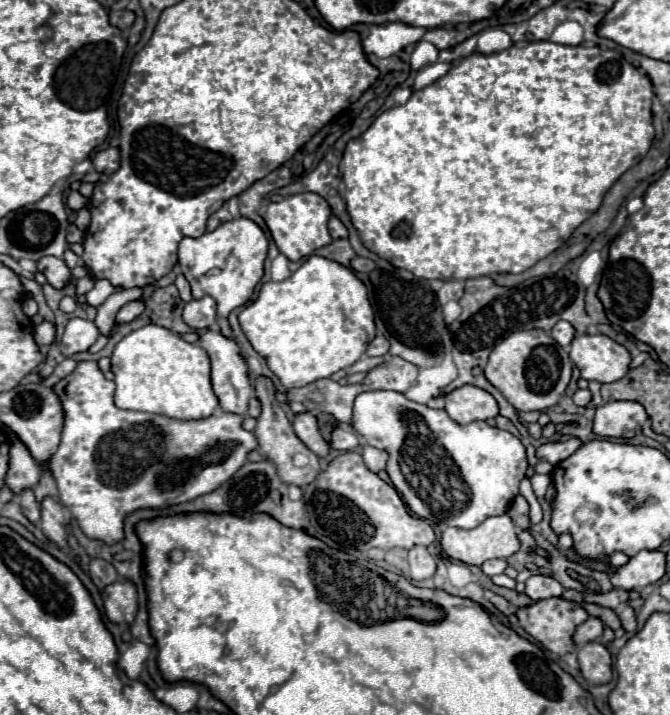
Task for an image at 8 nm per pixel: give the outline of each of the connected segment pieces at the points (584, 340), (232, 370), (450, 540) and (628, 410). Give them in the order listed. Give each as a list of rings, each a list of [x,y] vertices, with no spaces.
[[[578,335],[570,345],[570,359],[588,381],[612,383],[630,369],[630,353],[606,335]]]
[[[206,329],[198,337],[198,345],[208,353],[208,357],[212,361],[212,387],[214,387],[214,393],[218,395],[218,399],[220,399],[222,411],[244,415],[248,411],[248,401],[254,395],[254,387],[250,383],[246,359],[242,355],[242,349],[240,349],[238,341],[234,341],[230,337],[224,337],[220,331]]]
[[[508,515],[488,517],[484,523],[480,523],[478,527],[474,527],[470,531],[458,529],[458,527],[448,527],[442,533],[440,545],[452,559],[458,559],[458,561],[464,561],[464,563],[470,563],[470,565],[482,565],[484,561],[496,559],[496,557],[506,559],[506,557],[514,555],[520,549],[520,541],[516,537],[514,523],[512,523],[512,519]]]
[[[610,401],[596,409],[594,433],[600,437],[630,439],[640,433],[646,419],[646,409],[638,401]]]

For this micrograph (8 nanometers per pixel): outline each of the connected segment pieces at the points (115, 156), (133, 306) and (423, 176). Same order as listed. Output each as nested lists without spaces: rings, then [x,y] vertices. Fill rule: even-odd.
[[[116,147],[102,149],[102,151],[98,151],[98,153],[94,155],[92,163],[94,163],[94,169],[96,169],[98,173],[112,175],[112,173],[118,169],[118,165],[120,165],[120,151],[118,151]]]
[[[136,299],[136,301],[128,301],[126,305],[122,305],[122,307],[118,309],[118,313],[116,313],[116,323],[118,323],[118,325],[126,325],[126,323],[134,321],[136,317],[140,317],[140,315],[142,315],[144,307],[146,307],[144,299]]]
[[[534,41],[534,43],[528,43],[524,47],[520,45],[510,45],[508,49],[504,51],[498,51],[498,53],[472,53],[468,57],[462,57],[460,61],[456,61],[452,65],[452,69],[440,77],[438,81],[434,81],[432,85],[420,89],[420,91],[414,91],[412,97],[404,103],[404,105],[398,105],[398,107],[392,107],[384,113],[380,113],[374,123],[356,139],[352,139],[346,149],[344,149],[344,157],[340,161],[340,173],[342,173],[342,179],[346,183],[346,207],[348,207],[348,213],[350,213],[350,219],[352,219],[352,225],[356,227],[362,243],[366,249],[370,249],[372,253],[376,253],[378,257],[386,259],[388,263],[392,263],[394,267],[398,269],[406,269],[410,273],[414,273],[416,277],[422,277],[422,279],[472,279],[472,277],[482,277],[482,275],[490,275],[490,273],[522,273],[526,269],[530,269],[532,265],[536,265],[540,259],[544,259],[546,255],[550,255],[552,251],[556,251],[560,245],[566,243],[566,239],[572,235],[572,231],[582,223],[586,221],[602,203],[602,197],[606,195],[606,191],[616,183],[616,179],[626,173],[632,165],[636,165],[640,161],[640,155],[646,155],[650,145],[652,145],[652,139],[654,139],[654,127],[652,127],[652,97],[654,97],[654,91],[652,91],[652,85],[650,85],[650,79],[646,75],[642,75],[634,65],[630,65],[622,53],[618,51],[602,51],[598,45],[594,47],[584,47],[584,45],[578,45],[578,47],[570,47],[570,45],[558,45],[558,43],[552,43],[552,41]]]

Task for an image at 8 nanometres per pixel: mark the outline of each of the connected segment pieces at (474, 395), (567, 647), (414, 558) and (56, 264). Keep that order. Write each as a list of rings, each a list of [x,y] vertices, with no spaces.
[[[462,385],[448,393],[446,397],[446,413],[460,425],[472,423],[476,419],[494,419],[498,417],[496,399],[474,385]]]
[[[550,597],[550,599],[542,599],[542,601],[536,601],[528,607],[518,609],[516,617],[520,621],[520,627],[526,633],[530,633],[538,643],[542,643],[542,647],[546,647],[548,651],[562,657],[566,653],[576,651],[576,645],[572,643],[572,633],[580,623],[584,623],[588,619],[588,613],[578,603],[566,601],[562,597]]]
[[[416,545],[414,549],[408,551],[408,563],[410,563],[410,577],[414,581],[428,579],[436,573],[436,561],[422,545]]]
[[[42,257],[38,261],[38,271],[46,275],[48,283],[54,289],[64,289],[72,281],[70,267],[64,263],[64,259],[58,259],[58,257]]]

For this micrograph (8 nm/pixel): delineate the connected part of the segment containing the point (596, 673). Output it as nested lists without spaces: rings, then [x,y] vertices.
[[[598,641],[582,645],[580,651],[578,651],[580,673],[582,673],[582,677],[588,683],[602,685],[602,683],[612,681],[612,667],[610,667],[610,663],[612,663],[612,657],[610,657],[608,649],[602,643],[598,643]]]

